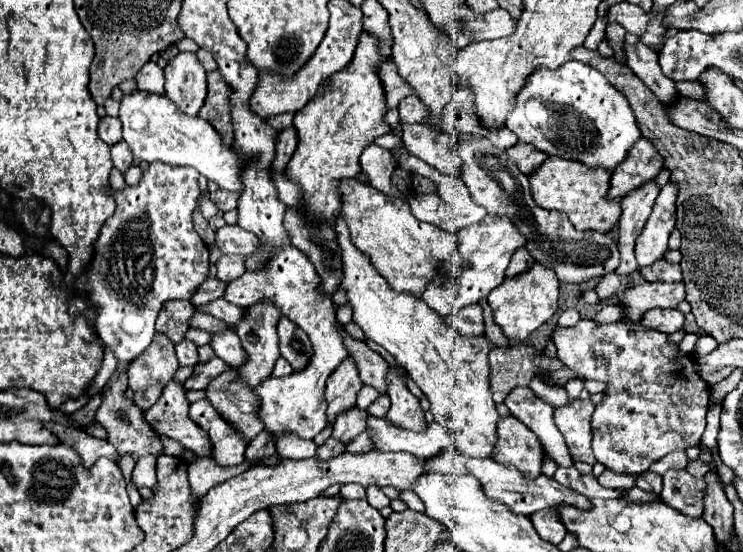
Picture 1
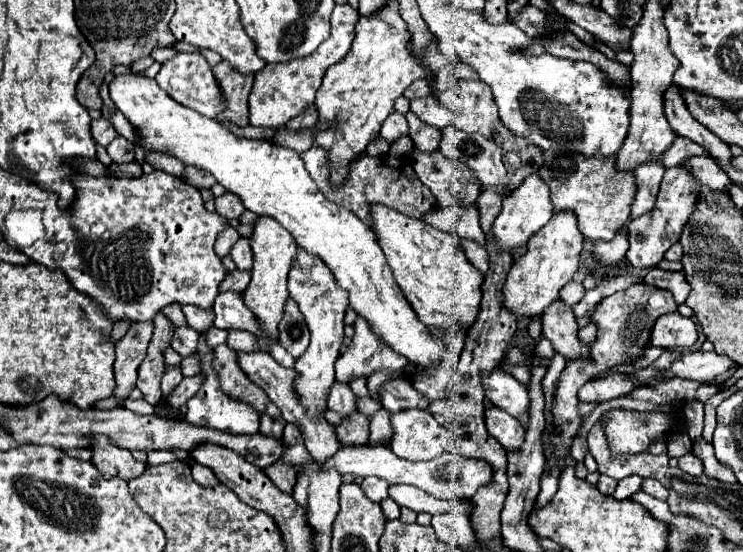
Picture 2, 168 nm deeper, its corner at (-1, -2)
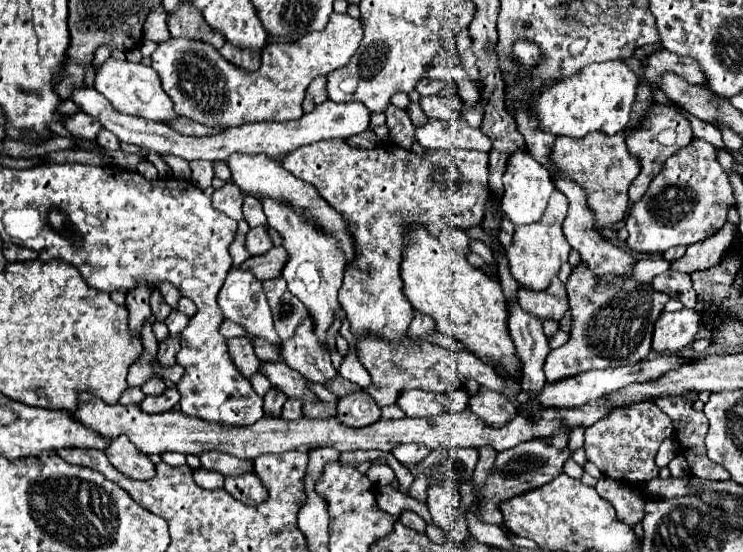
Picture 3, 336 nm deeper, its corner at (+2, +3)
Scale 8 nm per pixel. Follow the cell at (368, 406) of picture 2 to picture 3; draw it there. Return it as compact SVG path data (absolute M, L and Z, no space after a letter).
M340 374L334 376L330 382L326 382L326 388L328 388L332 394L336 394L338 398L342 398L344 394L350 394L350 392L354 392L354 390L360 390L360 388L354 386L350 380L344 380Z

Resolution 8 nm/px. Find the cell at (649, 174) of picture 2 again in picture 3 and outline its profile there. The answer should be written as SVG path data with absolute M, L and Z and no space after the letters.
M654 104L650 108L650 118L646 118L646 122L642 122L642 126L638 126L638 130L634 130L634 134L626 134L626 144L628 144L630 154L638 156L640 164L642 164L640 174L630 184L630 190L628 190L630 202L638 202L642 198L642 194L648 190L652 178L662 170L664 162L674 152L678 152L680 148L688 146L692 138L694 138L694 134L692 134L692 128L690 128L690 120L678 108L662 106L662 104Z

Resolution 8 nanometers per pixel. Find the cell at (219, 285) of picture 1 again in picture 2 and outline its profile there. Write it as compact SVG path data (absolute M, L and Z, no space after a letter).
M231 271L227 273L227 277L221 281L219 285L219 291L225 293L225 291L245 291L247 283L249 283L249 271Z

